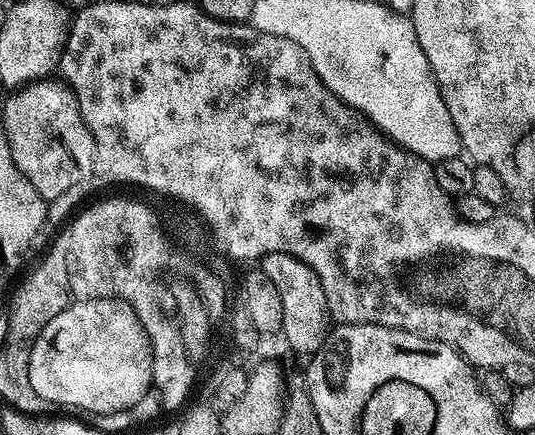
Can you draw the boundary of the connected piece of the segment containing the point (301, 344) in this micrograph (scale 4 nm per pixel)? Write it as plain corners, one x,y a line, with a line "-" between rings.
283,252
263,256
260,271
268,278
272,278
272,286
276,286
276,291
280,294
280,302
284,305
281,335
286,336
291,350
306,352
305,354
318,352
322,343
326,341
328,329
332,324
324,286
320,286
320,278
316,278
313,270
304,262
300,262
300,258
292,258
292,254

